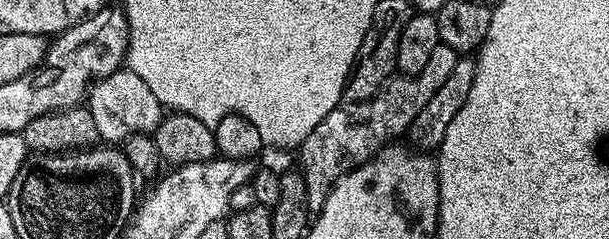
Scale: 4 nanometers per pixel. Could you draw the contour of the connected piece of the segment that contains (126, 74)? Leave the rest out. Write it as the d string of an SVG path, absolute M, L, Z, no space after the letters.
M130 68L114 70L113 73L92 81L85 99L85 106L91 111L93 124L99 132L100 139L107 144L119 144L136 136L154 135L165 117L165 108L157 100L157 96L153 96L153 92L149 92L149 84L145 84L141 80L141 76L137 76L137 72L133 72Z

